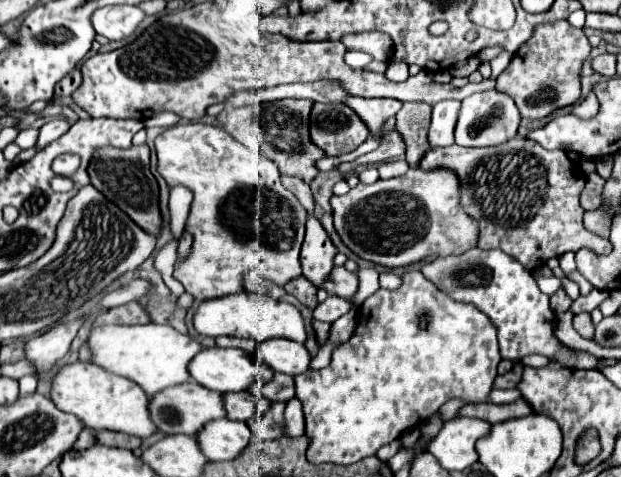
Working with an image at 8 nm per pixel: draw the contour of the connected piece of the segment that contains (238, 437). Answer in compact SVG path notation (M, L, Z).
M220 419L204 425L196 439L210 461L230 461L248 447L252 439L252 429L248 423Z

